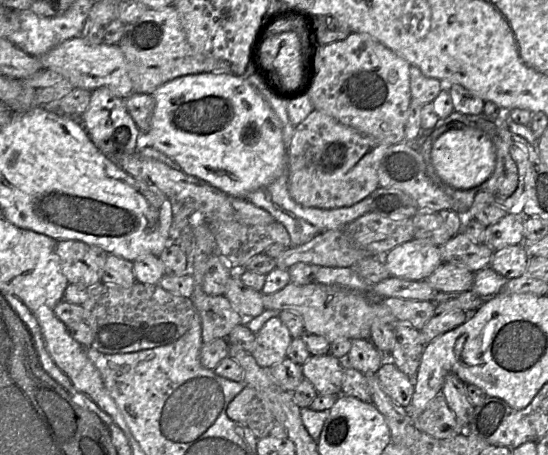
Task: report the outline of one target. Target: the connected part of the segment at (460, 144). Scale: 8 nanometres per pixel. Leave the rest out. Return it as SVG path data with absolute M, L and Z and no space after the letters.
M473 127L449 130L433 144L431 159L439 177L459 190L475 188L487 181L496 166L495 147L488 135Z

